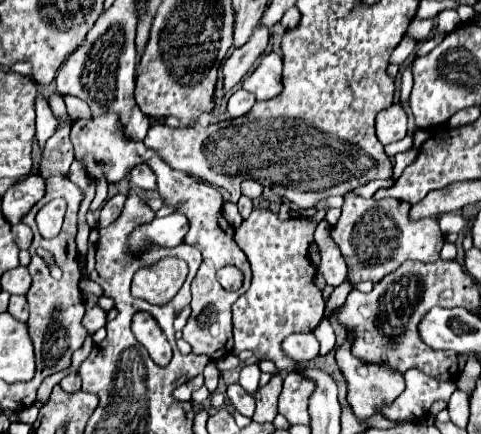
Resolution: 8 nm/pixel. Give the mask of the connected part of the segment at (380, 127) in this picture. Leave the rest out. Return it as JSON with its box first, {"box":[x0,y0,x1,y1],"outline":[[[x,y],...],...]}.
{"box":[377,104,407,146],"outline":[[[393,104],[377,114],[377,138],[383,146],[407,136],[407,114],[401,104]]]}

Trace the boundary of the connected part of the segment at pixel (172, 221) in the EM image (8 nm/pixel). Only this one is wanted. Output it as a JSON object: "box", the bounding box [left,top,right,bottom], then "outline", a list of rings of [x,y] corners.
{"box":[129,212,189,254],"outline":[[[173,212],[165,218],[155,218],[153,222],[139,226],[129,236],[129,252],[141,254],[145,250],[145,244],[161,244],[161,246],[177,246],[183,242],[185,234],[189,230],[189,220],[185,214]]]}

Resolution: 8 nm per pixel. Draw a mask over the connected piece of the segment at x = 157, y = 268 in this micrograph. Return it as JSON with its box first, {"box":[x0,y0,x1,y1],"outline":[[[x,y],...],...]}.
{"box":[131,258,187,304],"outline":[[[163,258],[150,267],[140,268],[134,275],[131,294],[151,304],[165,304],[187,278],[187,262],[181,258]]]}

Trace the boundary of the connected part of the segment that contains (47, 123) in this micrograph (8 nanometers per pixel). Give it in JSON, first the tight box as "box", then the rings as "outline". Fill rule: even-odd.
{"box":[35,94,59,152],"outline":[[[37,94],[37,98],[35,98],[35,114],[37,114],[37,142],[39,142],[41,152],[43,152],[45,142],[59,128],[59,120],[53,116],[53,112],[51,112],[47,100],[43,98],[43,94]]]}

